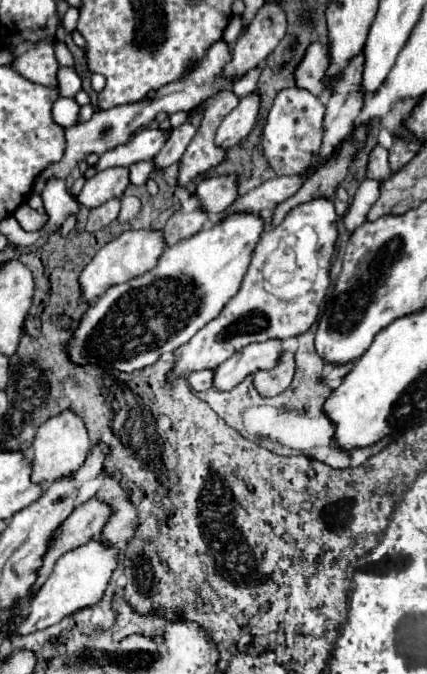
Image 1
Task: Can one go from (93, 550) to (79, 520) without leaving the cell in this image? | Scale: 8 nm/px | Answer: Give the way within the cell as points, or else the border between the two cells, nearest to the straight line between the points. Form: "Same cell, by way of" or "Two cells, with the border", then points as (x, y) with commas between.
Two cells, with the border (36, 591), (47, 581), (57, 560), (61, 556), (82, 546), (91, 538), (98, 537)

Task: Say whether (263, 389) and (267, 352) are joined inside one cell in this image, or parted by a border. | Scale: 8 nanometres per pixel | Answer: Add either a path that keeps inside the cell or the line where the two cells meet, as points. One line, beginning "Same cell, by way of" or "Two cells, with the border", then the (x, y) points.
Two cells, with the border (252, 375), (255, 374), (255, 372), (258, 372), (259, 370), (272, 370), (275, 366), (277, 366), (278, 359), (281, 359), (282, 351), (284, 351)

